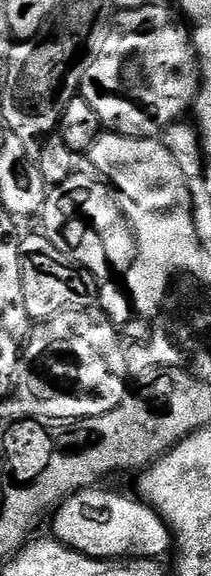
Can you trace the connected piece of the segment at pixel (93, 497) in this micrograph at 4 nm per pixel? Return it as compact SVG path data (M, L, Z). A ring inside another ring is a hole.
M93 485L92 488L84 488L74 492L65 501L62 501L54 511L52 537L60 544L75 550L95 560L116 560L126 557L158 559L164 557L173 548L172 536L165 536L163 527L166 522L153 508L139 501L117 492L109 492L105 486ZM93 512L104 512L103 517L93 515Z

